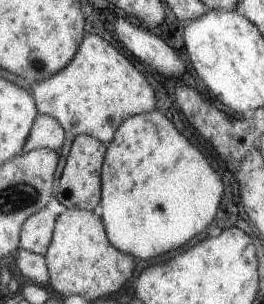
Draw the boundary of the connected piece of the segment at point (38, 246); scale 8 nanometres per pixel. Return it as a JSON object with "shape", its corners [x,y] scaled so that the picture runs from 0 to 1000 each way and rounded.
{"shape":[[[170,681],[114,707],[83,740],[68,813],[167,842],[197,793],[216,707]]]}

